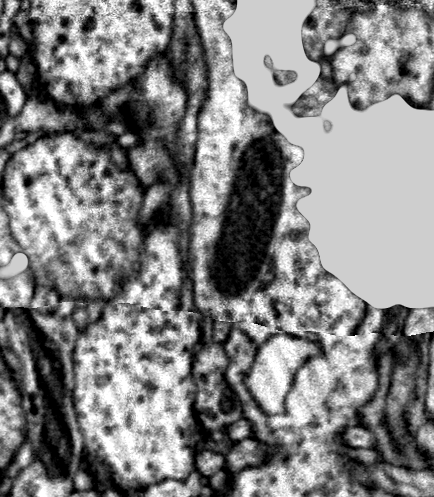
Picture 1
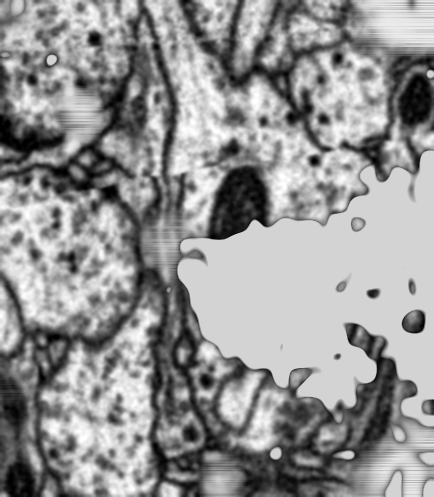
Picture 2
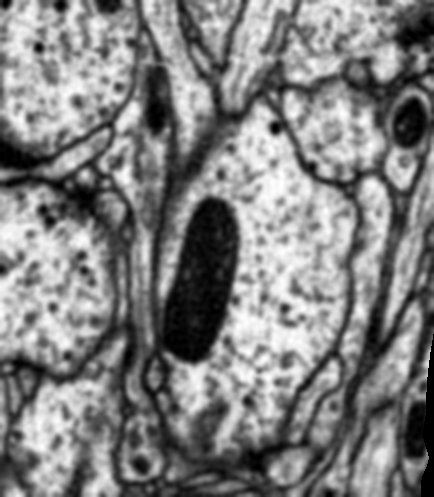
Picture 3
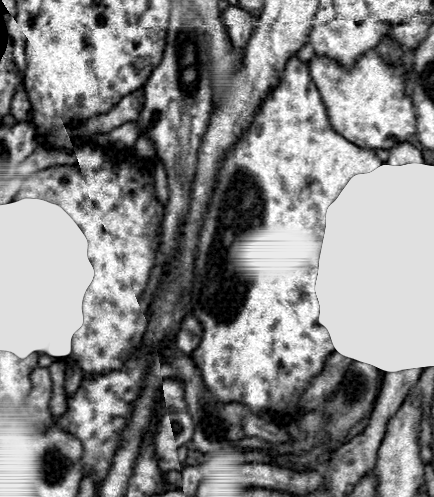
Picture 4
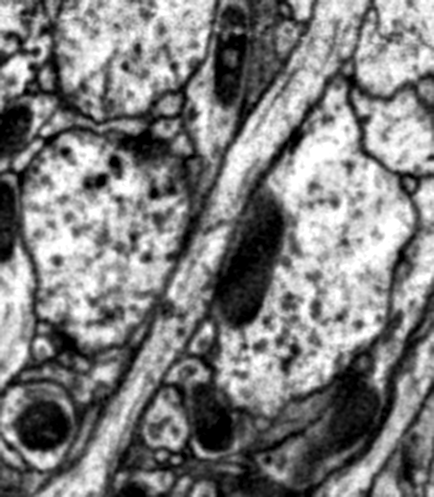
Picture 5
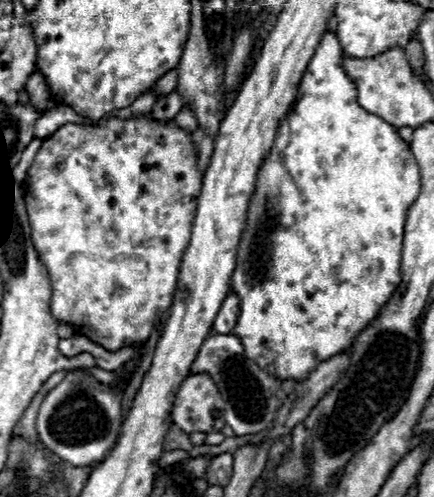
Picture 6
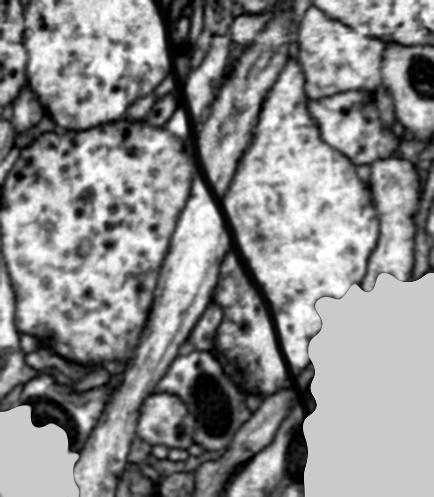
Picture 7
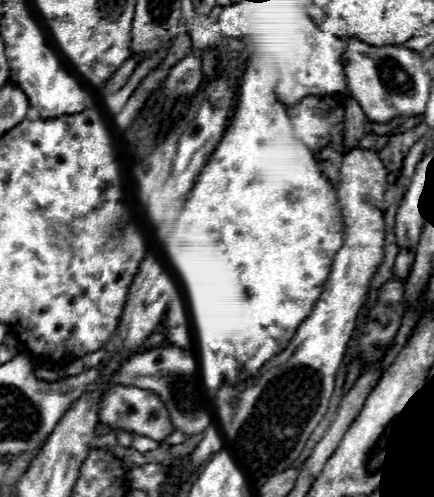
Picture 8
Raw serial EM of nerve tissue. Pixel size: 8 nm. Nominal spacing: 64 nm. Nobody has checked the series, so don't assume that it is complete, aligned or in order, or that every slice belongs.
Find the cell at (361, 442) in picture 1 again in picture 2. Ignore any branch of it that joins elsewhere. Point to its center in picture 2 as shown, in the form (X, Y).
(300, 458)

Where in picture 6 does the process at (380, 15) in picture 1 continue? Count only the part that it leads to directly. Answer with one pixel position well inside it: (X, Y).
(386, 85)

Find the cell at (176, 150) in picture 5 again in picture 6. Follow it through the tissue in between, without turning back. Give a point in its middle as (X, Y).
(187, 119)

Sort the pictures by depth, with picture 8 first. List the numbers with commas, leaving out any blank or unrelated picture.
8, 7, 6, 5, 4, 3, 2, 1

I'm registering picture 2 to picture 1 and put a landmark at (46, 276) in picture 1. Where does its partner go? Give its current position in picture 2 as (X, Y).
(34, 309)

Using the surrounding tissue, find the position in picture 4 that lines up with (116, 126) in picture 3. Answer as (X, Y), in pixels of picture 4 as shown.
(149, 88)

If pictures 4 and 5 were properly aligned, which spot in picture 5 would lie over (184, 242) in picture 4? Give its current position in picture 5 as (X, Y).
(205, 247)

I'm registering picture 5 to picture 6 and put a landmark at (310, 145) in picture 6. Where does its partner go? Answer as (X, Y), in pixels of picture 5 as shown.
(310, 180)

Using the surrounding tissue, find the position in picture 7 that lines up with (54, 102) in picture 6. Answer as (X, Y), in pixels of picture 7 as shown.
(40, 110)

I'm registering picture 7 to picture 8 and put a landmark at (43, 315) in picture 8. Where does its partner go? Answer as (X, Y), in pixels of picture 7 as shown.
(67, 328)

